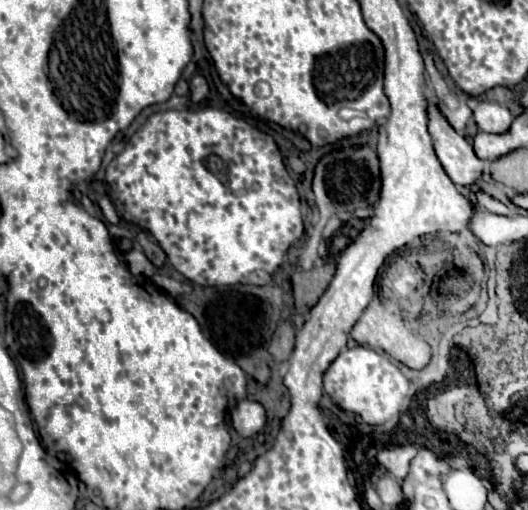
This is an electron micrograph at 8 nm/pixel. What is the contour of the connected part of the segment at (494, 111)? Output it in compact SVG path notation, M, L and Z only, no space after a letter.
M479 100L477 108L473 110L473 120L477 122L479 130L501 134L511 126L511 112L507 106L491 100Z

